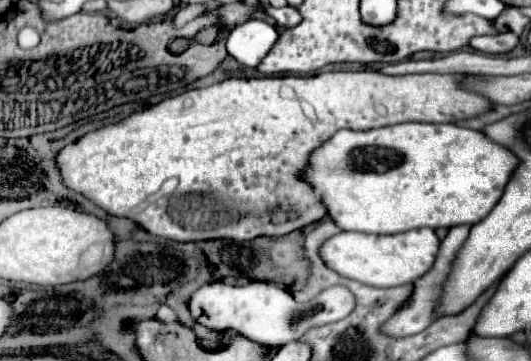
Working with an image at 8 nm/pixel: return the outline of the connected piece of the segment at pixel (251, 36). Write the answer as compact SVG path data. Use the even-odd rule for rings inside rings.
M247 20L237 26L227 40L227 52L243 66L257 66L261 58L271 50L277 34L273 34L275 26L265 20Z

